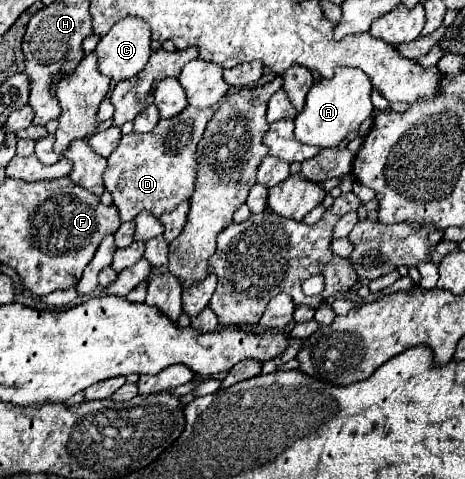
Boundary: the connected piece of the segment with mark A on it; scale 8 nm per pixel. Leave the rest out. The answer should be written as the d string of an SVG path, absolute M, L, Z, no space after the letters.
M354 67L336 69L332 79L320 79L312 85L306 97L306 105L302 113L294 119L296 123L296 139L306 145L316 147L336 147L340 141L346 139L350 131L358 131L362 121L372 115L372 101L370 101L370 79L364 71Z

